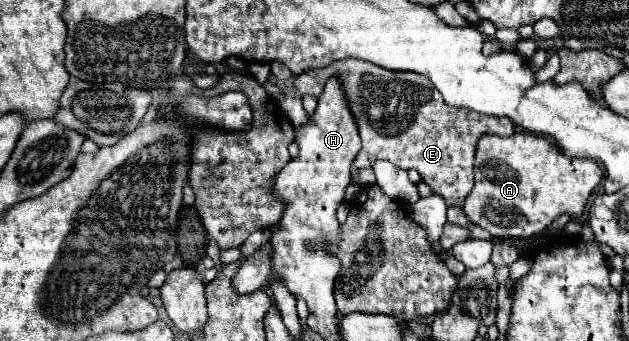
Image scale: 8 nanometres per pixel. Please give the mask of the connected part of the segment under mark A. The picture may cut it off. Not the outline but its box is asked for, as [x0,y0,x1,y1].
[463,133,603,239]

